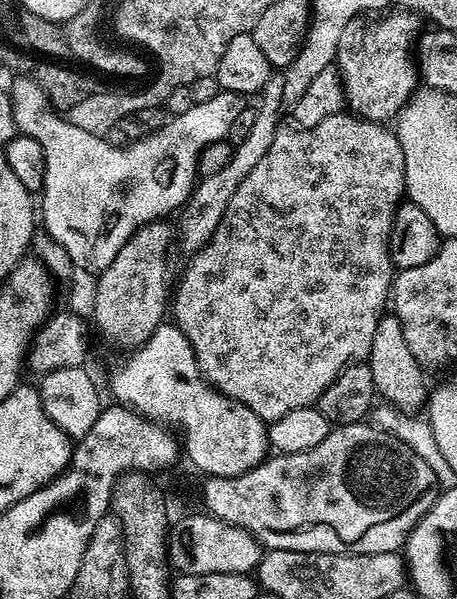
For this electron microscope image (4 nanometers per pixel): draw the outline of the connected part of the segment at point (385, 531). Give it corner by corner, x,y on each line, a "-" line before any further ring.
420,500
420,504
412,504
412,508
408,508
408,512
404,512
404,516
396,516
396,520
392,520
392,524
380,524
380,528
376,528
376,532
372,532
372,536
364,536
364,540
360,540
360,544
356,544
356,540
344,540
344,536
337,532
332,524
323,521
308,521
305,524
296,524
291,528
250,528
248,532
268,550
284,549
287,552
302,553
390,553
399,551
403,547
409,533
425,516
429,508
428,500

